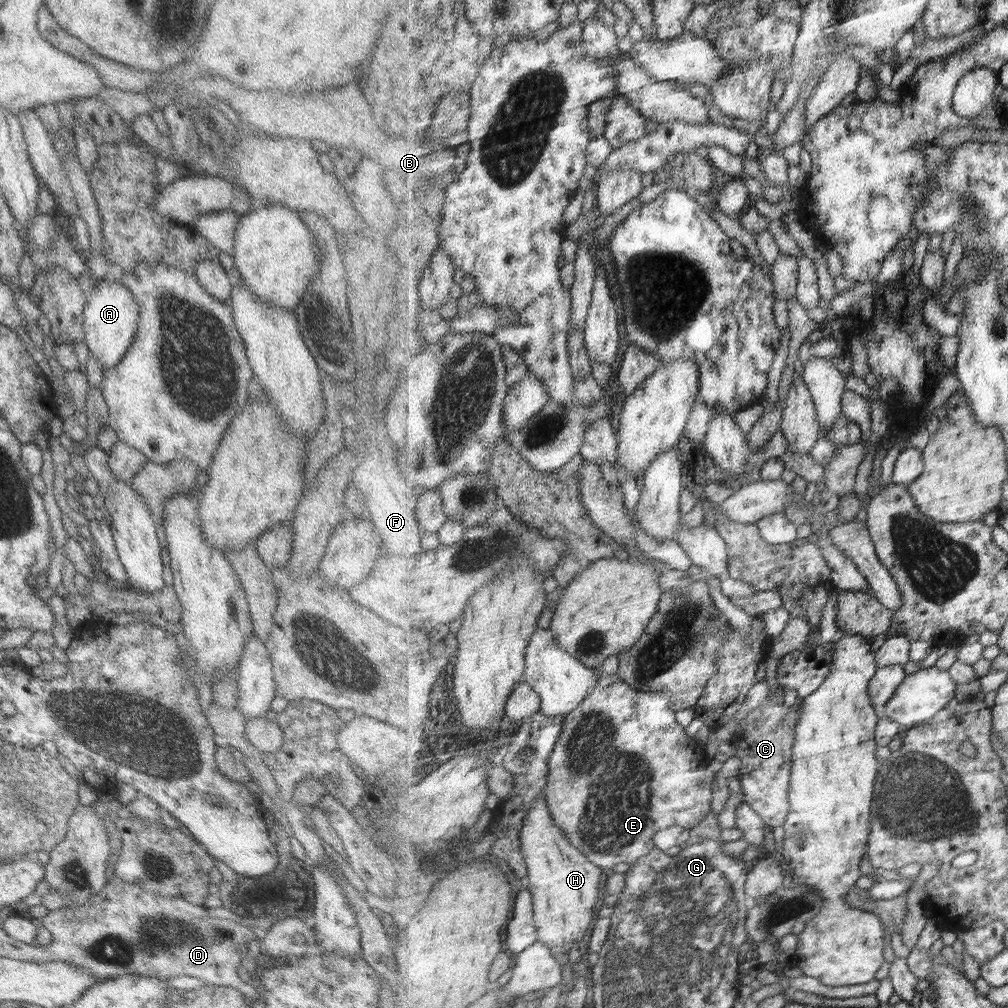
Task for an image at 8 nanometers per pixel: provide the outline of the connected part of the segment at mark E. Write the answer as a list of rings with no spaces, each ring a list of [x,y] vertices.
[[[593,668],[598,674],[598,683],[593,689],[592,694],[580,708],[575,709],[571,714],[564,718],[564,729],[561,733],[559,742],[555,746],[555,752],[550,757],[548,783],[546,786],[546,797],[550,813],[557,826],[564,830],[569,842],[578,849],[593,864],[600,866],[609,874],[616,870],[621,864],[636,864],[640,858],[647,856],[656,847],[654,843],[654,834],[660,830],[665,830],[671,826],[682,826],[683,828],[692,829],[703,822],[709,812],[712,811],[713,802],[713,783],[715,774],[711,770],[707,770],[709,762],[707,756],[703,753],[703,746],[695,739],[695,737],[687,736],[685,727],[681,726],[675,720],[675,712],[673,710],[672,695],[668,692],[643,692],[633,688],[629,683],[621,680],[616,674],[608,674],[603,676],[600,674],[599,668]]]

